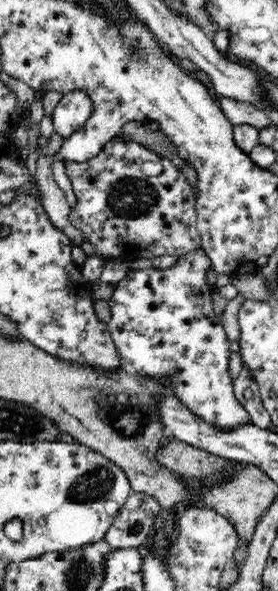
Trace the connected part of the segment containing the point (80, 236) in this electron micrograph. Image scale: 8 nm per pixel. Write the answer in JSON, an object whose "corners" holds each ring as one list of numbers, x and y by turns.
{"corners":[[40,155,36,162,35,180,40,189,41,205,47,212,52,224,62,231,75,245,85,241,84,233,68,220,71,214,70,205,64,191,58,187,52,175,52,164,57,156]]}

